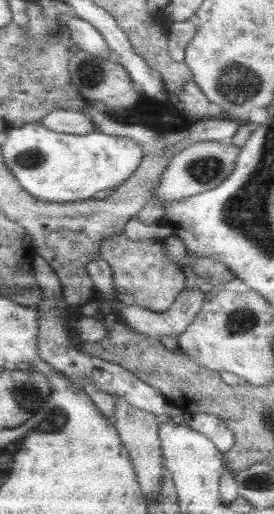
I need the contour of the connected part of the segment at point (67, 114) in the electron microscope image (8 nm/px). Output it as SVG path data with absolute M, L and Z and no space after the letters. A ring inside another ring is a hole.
M76 110L50 111L40 122L58 133L87 134L96 131L96 123L84 112Z

